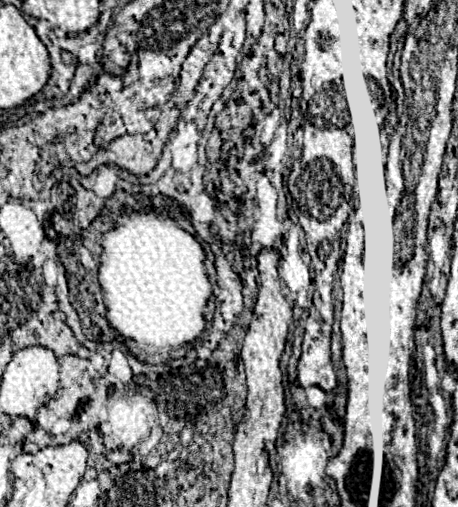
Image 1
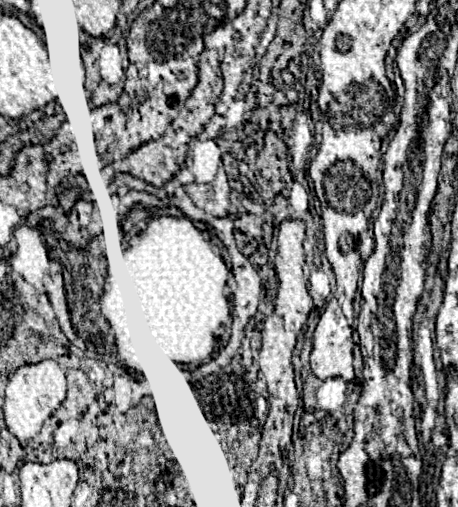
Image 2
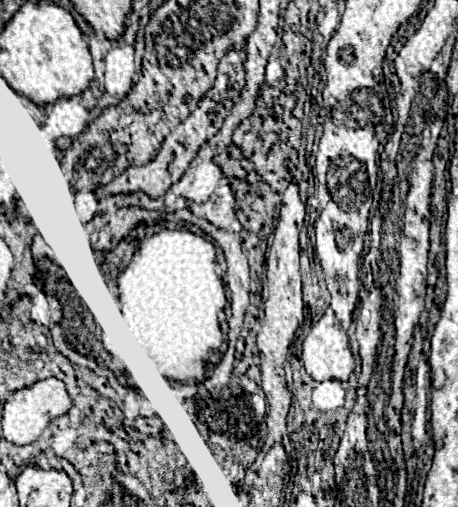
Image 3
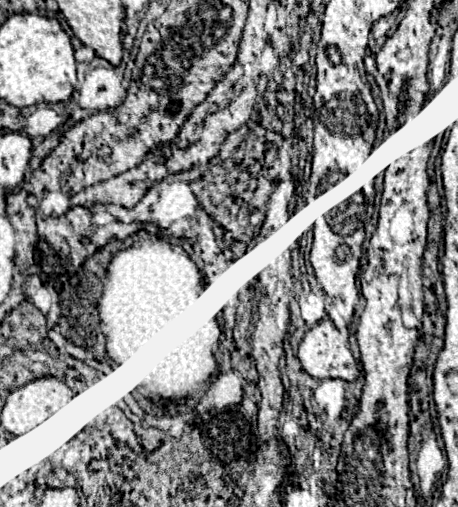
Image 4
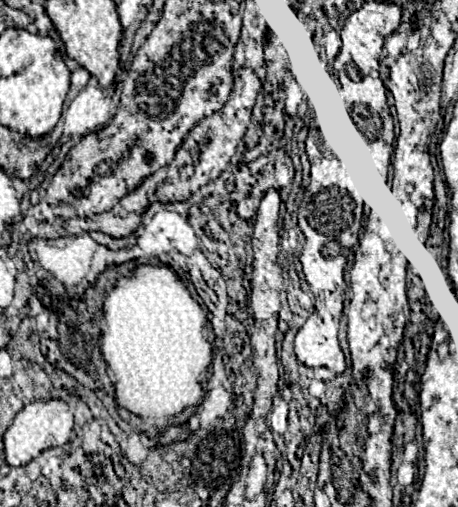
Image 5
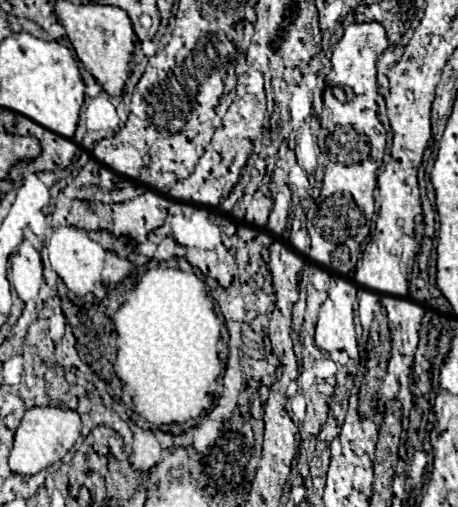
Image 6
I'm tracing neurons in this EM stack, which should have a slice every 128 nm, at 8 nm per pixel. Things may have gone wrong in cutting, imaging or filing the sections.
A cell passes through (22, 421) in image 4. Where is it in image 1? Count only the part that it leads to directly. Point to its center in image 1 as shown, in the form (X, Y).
(34, 380)

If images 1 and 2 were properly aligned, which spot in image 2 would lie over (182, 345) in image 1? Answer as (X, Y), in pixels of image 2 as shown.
(199, 340)

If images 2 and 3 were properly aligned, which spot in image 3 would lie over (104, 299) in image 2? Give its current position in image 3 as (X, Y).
(118, 293)

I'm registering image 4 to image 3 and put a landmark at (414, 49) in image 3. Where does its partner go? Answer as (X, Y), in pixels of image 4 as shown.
(395, 42)

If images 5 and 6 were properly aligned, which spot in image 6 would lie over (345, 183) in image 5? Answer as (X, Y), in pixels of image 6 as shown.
(350, 189)

